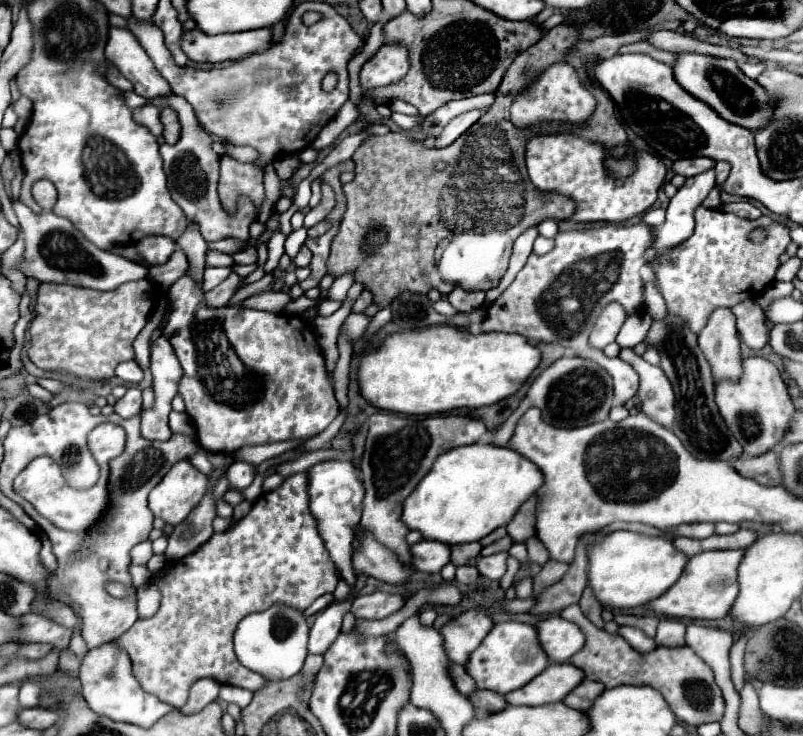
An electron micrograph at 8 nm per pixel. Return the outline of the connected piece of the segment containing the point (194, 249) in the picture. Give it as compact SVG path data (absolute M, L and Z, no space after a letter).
M188 224L186 232L176 240L176 244L184 250L188 261L187 273L198 285L202 284L204 271L204 254L206 254L206 240L200 236L196 224Z

